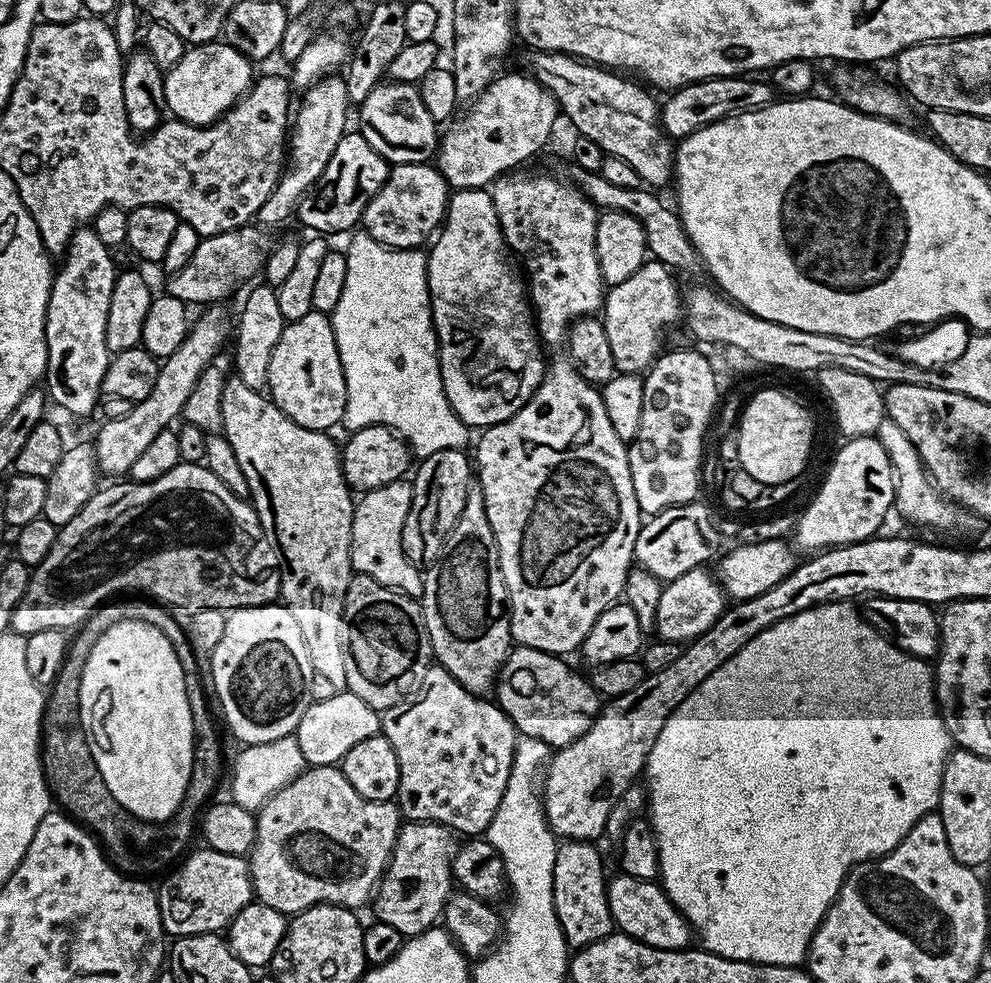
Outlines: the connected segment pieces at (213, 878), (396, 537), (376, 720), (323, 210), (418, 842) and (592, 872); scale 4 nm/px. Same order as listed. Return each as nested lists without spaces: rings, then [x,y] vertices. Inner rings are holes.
[[[200,846],[197,852],[191,852],[158,884],[162,926],[172,938],[207,932],[223,933],[238,910],[254,900],[252,873],[248,871],[248,860],[245,857],[222,854],[207,846]]]
[[[407,479],[386,482],[386,486],[365,492],[355,501],[352,510],[352,567],[359,575],[374,578],[374,582],[395,592],[420,598],[424,595],[421,569],[415,568],[402,550],[402,526],[406,526],[411,501],[412,486]]]
[[[347,690],[337,691],[334,698],[318,700],[309,706],[306,714],[302,714],[302,722],[296,727],[295,738],[298,746],[302,746],[302,754],[309,765],[339,765],[350,750],[350,746],[358,746],[362,738],[377,735],[382,728],[382,716],[362,698]]]
[[[358,130],[347,131],[330,156],[324,172],[296,207],[296,218],[316,234],[344,232],[363,219],[370,198],[385,184],[389,163],[366,142]]]
[[[401,823],[388,869],[374,893],[375,919],[386,926],[394,926],[394,930],[406,938],[433,927],[443,917],[448,898],[454,891],[452,858],[457,847],[457,837],[444,824]]]
[[[564,840],[561,848],[555,849],[550,860],[550,879],[552,882],[552,897],[554,898],[554,910],[558,914],[558,922],[562,926],[564,936],[568,940],[568,947],[572,950],[585,948],[596,940],[601,940],[613,935],[614,925],[610,906],[608,905],[608,885],[604,876],[604,860],[596,849],[595,843],[587,840]]]

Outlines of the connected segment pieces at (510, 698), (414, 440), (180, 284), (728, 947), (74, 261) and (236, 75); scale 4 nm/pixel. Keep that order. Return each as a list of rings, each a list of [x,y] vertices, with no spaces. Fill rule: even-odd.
[[[516,646],[509,651],[507,658],[504,659],[504,665],[500,668],[499,677],[494,685],[495,703],[500,705],[508,717],[514,722],[517,733],[520,736],[529,736],[538,738],[541,745],[549,749],[565,748],[570,742],[574,742],[592,725],[593,720],[600,714],[602,707],[602,697],[595,688],[592,687],[591,679],[579,676],[572,672],[572,668],[567,664],[567,659],[551,652],[534,650]]]
[[[367,234],[359,235],[349,242],[348,248],[346,247],[346,286],[342,286],[342,298],[338,298],[338,306],[330,314],[334,338],[338,342],[338,354],[346,378],[346,410],[342,421],[343,427],[348,427],[348,430],[355,430],[371,424],[384,424],[408,443],[413,457],[416,458],[438,454],[438,450],[467,449],[469,447],[468,435],[470,435],[470,429],[454,414],[442,386],[440,353],[436,342],[436,328],[432,325],[432,307],[428,297],[427,255],[415,248],[387,248],[378,242],[374,242],[374,238],[370,238]]]
[[[245,226],[217,236],[203,237],[190,262],[186,262],[186,266],[182,266],[182,270],[178,270],[171,277],[170,295],[183,300],[188,306],[212,306],[217,302],[224,302],[243,280],[250,279],[255,272],[257,275],[263,269],[264,260],[270,249],[267,234],[267,231],[259,227]]]
[[[848,602],[819,604],[810,610],[802,610],[802,614],[794,614],[790,618],[782,618],[782,622],[774,622],[774,626],[762,630],[762,634],[750,638],[750,642],[746,642],[746,646],[742,646],[742,650],[738,650],[738,654],[734,654],[734,658],[722,662],[722,666],[718,666],[718,670],[714,670],[714,674],[710,674],[710,678],[706,678],[706,682],[702,682],[702,686],[695,688],[686,698],[686,702],[682,702],[682,706],[678,706],[678,710],[674,710],[674,714],[670,714],[670,718],[666,718],[666,726],[662,726],[662,730],[650,750],[646,765],[646,777],[648,776],[648,784],[646,783],[646,812],[650,817],[650,823],[658,842],[658,858],[660,859],[658,883],[663,888],[664,893],[670,898],[670,902],[674,902],[674,906],[678,911],[687,918],[688,925],[692,927],[693,933],[698,937],[699,947],[706,952],[713,952],[722,958],[749,960],[759,964],[803,965],[808,954],[808,947],[812,941],[812,935],[816,933],[817,926],[824,921],[828,908],[834,902],[834,898],[840,893],[840,887],[844,885],[845,876],[857,864],[875,862],[881,856],[887,856],[890,850],[897,848],[902,842],[902,838],[906,838],[906,834],[910,834],[910,830],[927,812],[937,811],[940,802],[944,763],[947,762],[950,751],[950,737],[940,717],[940,710],[936,706],[933,669],[925,661],[919,660],[917,656],[911,656],[909,652],[903,652],[891,640],[886,639],[882,633],[871,628],[864,621],[863,615],[857,609],[855,612],[852,607],[853,605]]]
[[[81,226],[70,238],[52,278],[52,289],[46,306],[46,350],[48,351],[48,371],[46,392],[53,405],[57,404],[72,416],[88,416],[97,411],[102,400],[100,387],[106,378],[110,353],[106,346],[106,318],[110,314],[110,294],[114,294],[114,282],[118,267],[112,261],[113,249],[108,248],[98,238],[90,226]]]
[[[223,42],[185,47],[182,58],[164,72],[164,107],[175,119],[184,120],[187,124],[213,124],[252,87],[252,68],[253,61]]]

